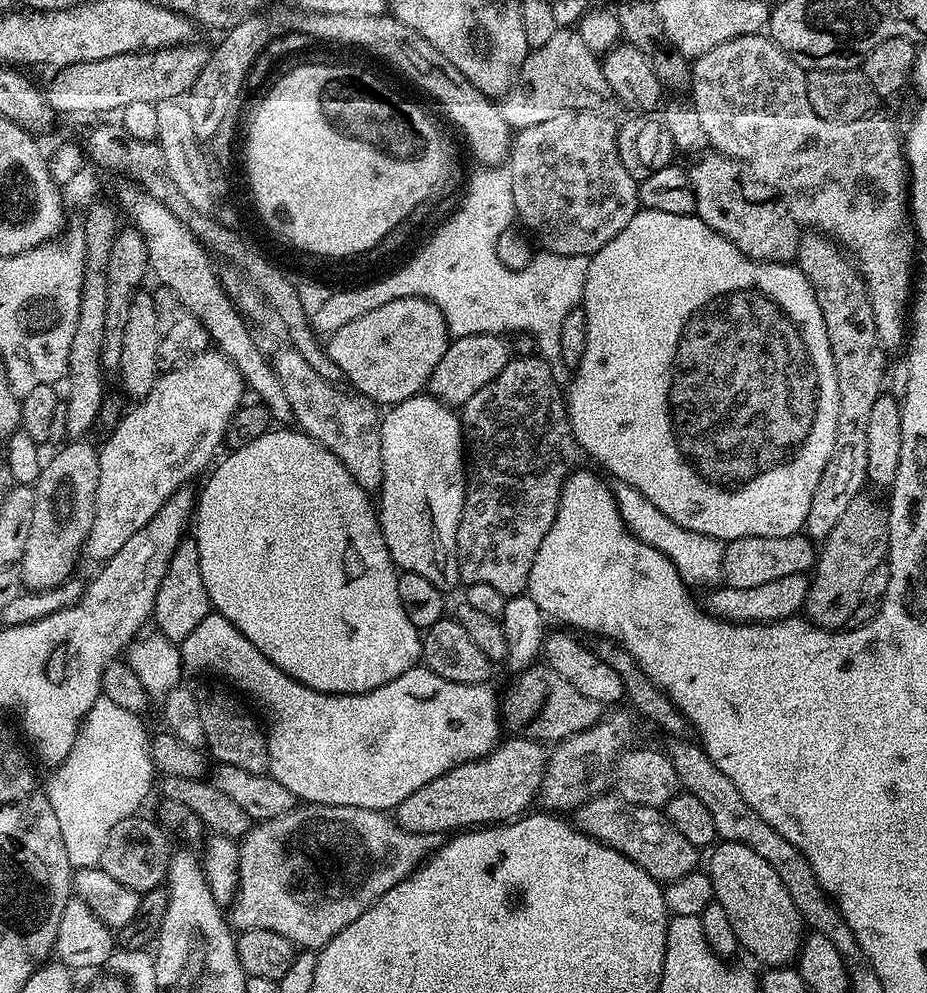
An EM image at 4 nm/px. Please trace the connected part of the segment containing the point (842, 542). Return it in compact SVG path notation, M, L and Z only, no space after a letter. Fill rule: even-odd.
M861 494L846 506L846 514L838 518L834 530L822 541L818 548L818 555L814 565L814 571L810 576L808 585L808 597L802 609L803 615L817 628L840 630L848 623L848 619L858 610L858 606L865 599L864 587L868 580L873 579L874 566L885 563L888 555L888 514L883 503L871 500L868 494Z

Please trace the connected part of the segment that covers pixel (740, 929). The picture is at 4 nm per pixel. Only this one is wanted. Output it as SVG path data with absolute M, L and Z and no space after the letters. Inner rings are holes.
M725 840L717 843L711 852L706 873L712 880L715 903L726 910L726 918L734 926L737 945L768 968L791 965L804 945L806 925L802 914L798 914L798 906L794 906L794 898L782 886L782 878L774 874L774 866L754 854L750 846L742 846L742 842Z

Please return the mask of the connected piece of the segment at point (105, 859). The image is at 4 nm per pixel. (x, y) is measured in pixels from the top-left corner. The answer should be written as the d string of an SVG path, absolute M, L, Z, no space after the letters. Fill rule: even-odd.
M137 814L122 818L122 822L118 822L118 826L110 830L110 834L106 834L106 847L102 849L102 858L98 865L106 874L110 874L110 878L141 894L159 888L167 881L168 863L174 855L168 833L155 819L143 820L142 817L143 815Z

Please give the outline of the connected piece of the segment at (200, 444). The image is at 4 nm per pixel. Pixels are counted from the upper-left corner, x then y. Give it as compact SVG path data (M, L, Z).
M215 350L199 352L197 356L181 364L180 367L167 369L163 374L156 377L150 394L146 394L139 403L137 403L140 404L137 408L132 408L129 412L127 409L127 411L121 415L120 419L116 421L111 431L109 431L113 432L109 434L108 441L102 446L99 445L98 451L100 453L100 461L98 462L98 486L101 490L106 489L106 492L108 488L108 512L104 509L104 506L98 506L94 510L94 526L90 526L88 540L83 546L83 551L86 553L86 556L89 556L92 560L106 562L111 556L118 554L118 550L122 550L125 538L134 538L134 534L138 534L138 530L142 530L148 525L150 518L154 518L154 514L158 514L158 510L162 510L164 503L166 503L179 488L185 487L189 482L192 482L188 480L194 479L200 471L203 473L205 469L213 463L212 455L214 455L215 452L219 450L220 446L222 447L225 443L225 434L232 416L241 405L245 403L246 397L244 397L244 394L246 395L245 373L231 364L221 352Z

